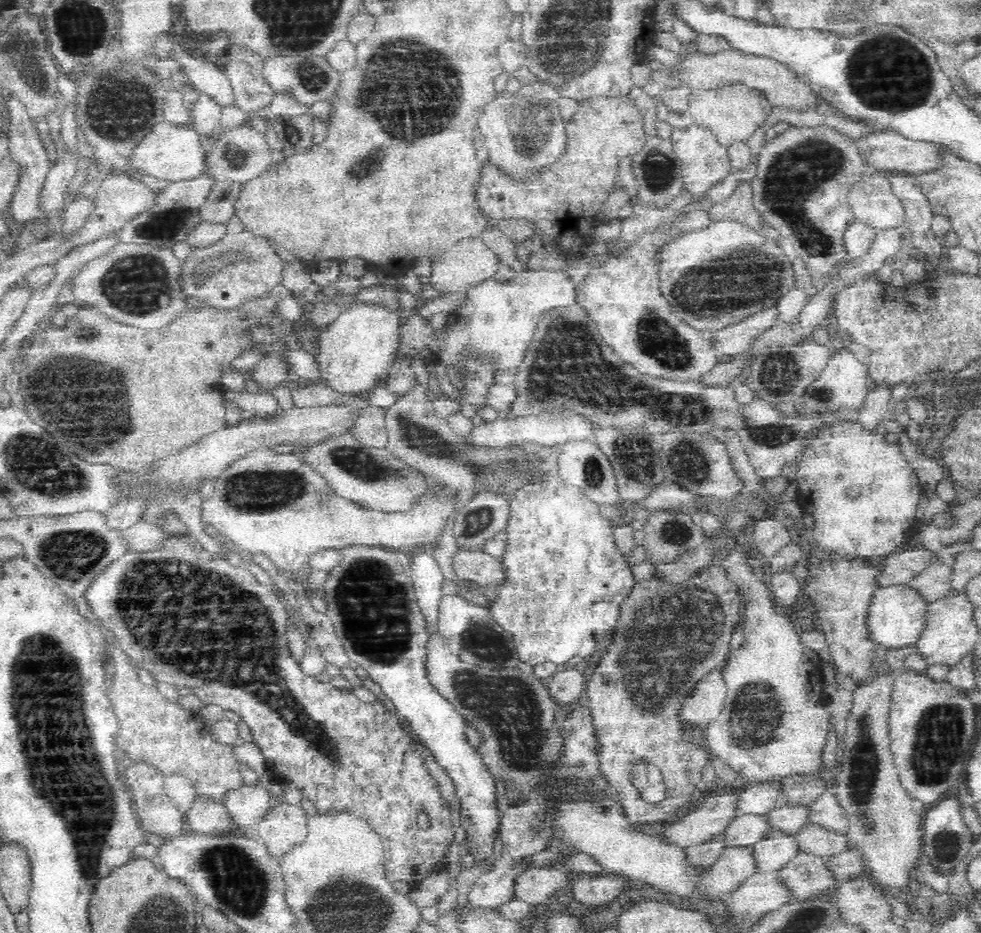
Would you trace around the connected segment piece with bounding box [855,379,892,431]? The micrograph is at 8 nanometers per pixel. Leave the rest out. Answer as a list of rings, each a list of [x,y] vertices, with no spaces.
[[[886,379],[877,382],[874,388],[869,389],[864,406],[855,414],[856,420],[870,431],[882,429],[881,422],[885,417],[889,417],[887,404],[892,400],[890,397],[892,388]]]

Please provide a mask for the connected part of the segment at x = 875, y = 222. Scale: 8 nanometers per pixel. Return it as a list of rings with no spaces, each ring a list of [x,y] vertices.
[[[867,171],[850,189],[848,202],[854,220],[869,224],[877,231],[894,230],[906,224],[901,200],[882,173]]]

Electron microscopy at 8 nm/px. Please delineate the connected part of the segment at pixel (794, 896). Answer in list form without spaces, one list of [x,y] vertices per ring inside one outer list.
[[[798,853],[777,870],[779,883],[788,891],[789,900],[801,901],[837,885],[825,867],[824,858]]]

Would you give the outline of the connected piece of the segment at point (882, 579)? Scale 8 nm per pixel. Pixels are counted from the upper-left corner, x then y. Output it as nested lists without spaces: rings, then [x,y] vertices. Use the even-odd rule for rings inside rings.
[[[899,549],[884,557],[884,568],[876,576],[876,587],[890,587],[893,585],[907,585],[921,569],[928,568],[937,561],[934,553],[924,549]]]

